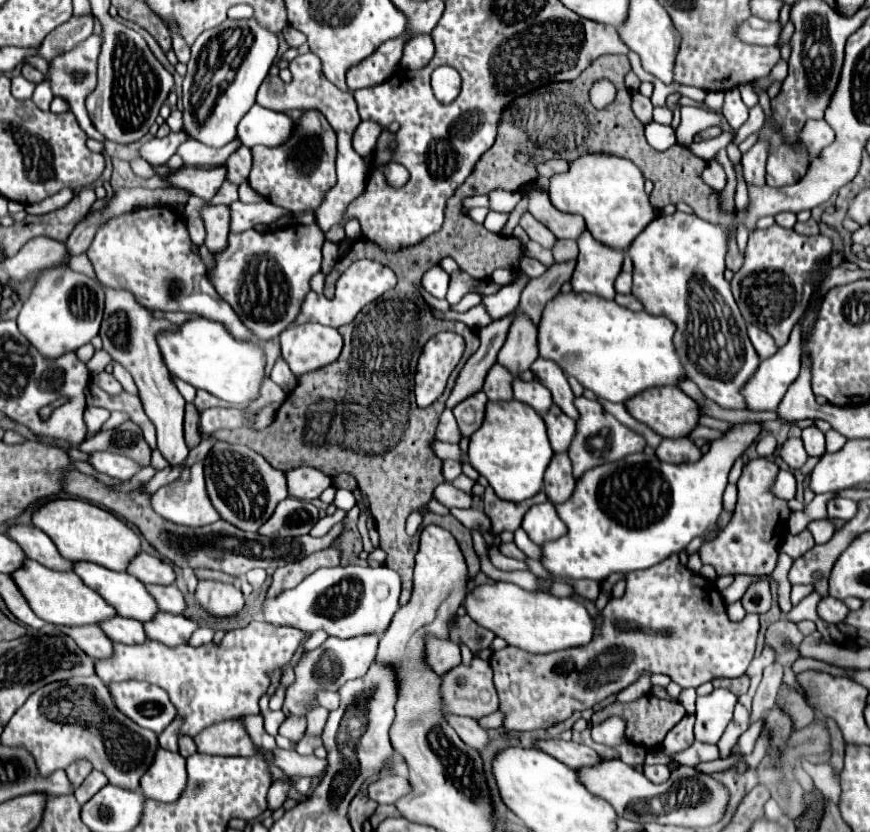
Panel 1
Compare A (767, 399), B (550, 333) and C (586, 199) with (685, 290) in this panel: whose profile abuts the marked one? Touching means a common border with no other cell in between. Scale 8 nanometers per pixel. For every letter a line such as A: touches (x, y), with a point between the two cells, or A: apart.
A: touches (747, 382)
B: touches (672, 337)
C: touches (641, 230)

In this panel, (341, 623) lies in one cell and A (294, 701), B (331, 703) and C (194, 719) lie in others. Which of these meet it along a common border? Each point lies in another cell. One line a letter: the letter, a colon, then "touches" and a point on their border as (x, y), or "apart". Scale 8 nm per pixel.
A: touches (355, 636)
B: apart
C: touches (284, 625)

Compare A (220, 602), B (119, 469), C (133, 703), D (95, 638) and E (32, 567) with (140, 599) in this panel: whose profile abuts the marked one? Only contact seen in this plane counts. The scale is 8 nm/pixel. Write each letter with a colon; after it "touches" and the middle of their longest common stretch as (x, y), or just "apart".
A: apart
B: apart
C: apart
D: apart
E: touches (95, 591)

